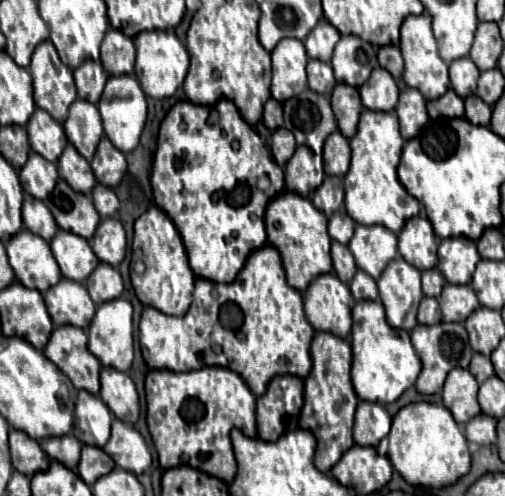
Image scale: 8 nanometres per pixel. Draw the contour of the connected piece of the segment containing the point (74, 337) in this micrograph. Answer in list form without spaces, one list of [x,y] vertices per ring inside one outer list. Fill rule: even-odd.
[[[57,327],[43,353],[71,379],[77,389],[99,393],[99,359],[87,349],[87,333],[79,327]]]

